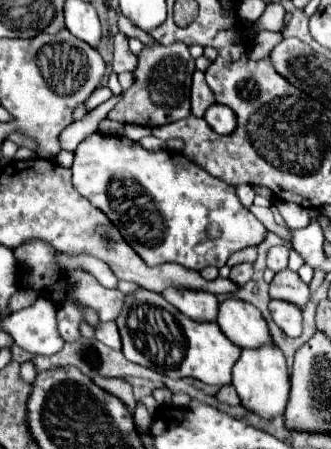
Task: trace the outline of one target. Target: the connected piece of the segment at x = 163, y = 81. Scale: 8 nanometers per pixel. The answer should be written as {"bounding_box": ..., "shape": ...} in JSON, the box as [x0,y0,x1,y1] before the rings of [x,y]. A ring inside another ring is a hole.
{"bounding_box":[109,42,195,126],"shape":[[[175,42],[169,46],[151,44],[139,52],[139,64],[133,72],[135,80],[129,90],[123,92],[119,104],[109,112],[109,120],[117,120],[123,124],[141,124],[141,126],[163,126],[175,120],[181,120],[191,114],[189,104],[189,88],[191,76],[195,70],[195,60],[189,54],[187,44]]]}

